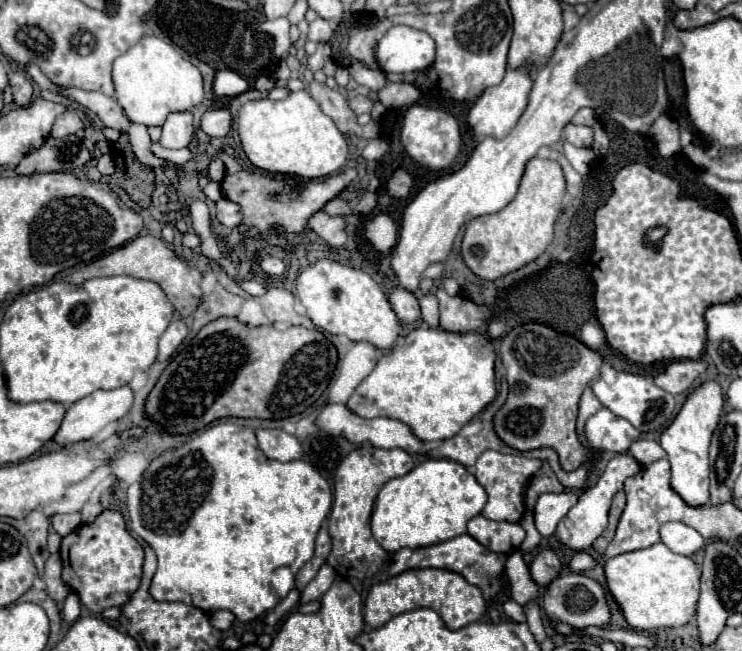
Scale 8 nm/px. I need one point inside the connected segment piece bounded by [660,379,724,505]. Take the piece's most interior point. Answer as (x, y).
(686, 441)

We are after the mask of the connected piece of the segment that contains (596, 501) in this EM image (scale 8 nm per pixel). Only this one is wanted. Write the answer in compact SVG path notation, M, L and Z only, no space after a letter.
M630 455L614 457L614 459L606 465L606 471L604 471L604 475L600 477L600 481L598 481L592 489L584 491L584 493L580 495L578 503L568 511L568 515L562 517L562 521L560 521L558 527L556 527L556 537L558 537L568 549L572 549L572 551L586 551L586 549L590 549L592 543L596 541L596 537L600 537L600 533L602 533L602 531L606 529L606 525L608 525L608 509L610 509L610 501L612 501L614 493L622 489L626 477L636 475L640 469L642 469L640 463L638 463L634 457L630 457Z

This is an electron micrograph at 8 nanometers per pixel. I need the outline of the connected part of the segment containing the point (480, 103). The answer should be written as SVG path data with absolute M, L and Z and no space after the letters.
M508 69L504 75L504 81L496 87L488 87L478 101L470 107L468 111L468 125L472 129L472 133L476 137L496 137L496 139L504 139L510 129L516 125L516 121L520 119L522 111L526 109L526 101L528 101L528 91L532 87L532 75L528 75L526 69Z

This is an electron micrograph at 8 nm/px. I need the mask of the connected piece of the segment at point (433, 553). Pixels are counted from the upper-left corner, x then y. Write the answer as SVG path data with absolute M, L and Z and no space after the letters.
M460 535L454 539L448 539L444 543L436 543L430 547L420 549L424 559L420 561L418 567L440 567L440 569L448 569L448 571L456 571L460 575L464 575L464 579L476 587L482 589L484 597L490 601L494 595L498 595L502 591L502 587L506 585L506 577L502 573L504 567L504 559L506 555L498 555L488 551L486 547L482 547L476 539L472 539L470 535Z

